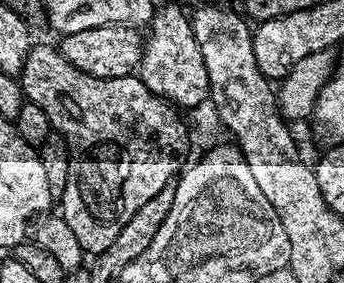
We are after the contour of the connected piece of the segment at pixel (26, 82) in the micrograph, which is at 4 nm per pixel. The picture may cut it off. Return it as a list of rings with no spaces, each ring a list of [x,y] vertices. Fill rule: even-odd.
[[[31,45],[20,81],[25,101],[44,108],[51,127],[62,126],[62,132],[66,130],[66,135],[74,134],[69,141],[68,184],[64,184],[60,217],[66,221],[68,228],[72,228],[72,233],[75,234],[76,240],[80,240],[87,255],[101,254],[112,240],[120,235],[120,230],[128,220],[132,219],[133,213],[142,202],[148,201],[165,185],[173,183],[179,177],[187,161],[186,153],[190,150],[190,138],[186,135],[186,126],[174,119],[175,111],[171,103],[156,98],[141,78],[88,76],[88,72],[80,72],[76,64],[68,64],[68,60],[57,45]],[[78,106],[90,106],[90,114],[94,114],[90,122],[86,122],[82,132],[78,130]],[[118,142],[122,145],[123,151],[117,150]]]

